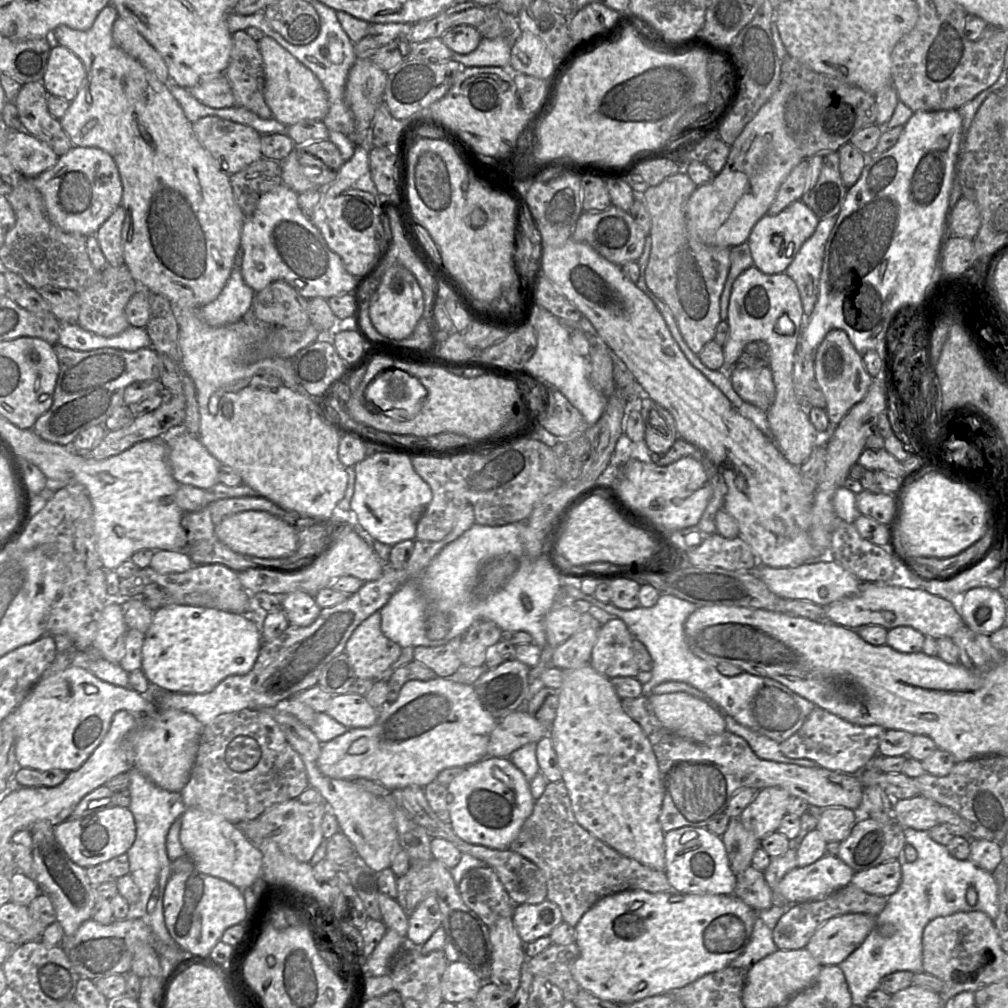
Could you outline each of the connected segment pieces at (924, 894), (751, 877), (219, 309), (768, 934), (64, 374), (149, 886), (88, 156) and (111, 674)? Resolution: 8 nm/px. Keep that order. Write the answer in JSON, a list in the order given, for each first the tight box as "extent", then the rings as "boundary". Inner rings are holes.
[{"extent":[837,828,999,1006],"boundary":[[[904,828],[904,835],[906,844],[917,850],[917,859],[908,862],[902,854],[898,857],[902,871],[898,890],[887,898],[886,907],[876,917],[876,926],[864,942],[837,965],[845,976],[852,1004],[856,1006],[866,1005],[868,995],[878,990],[883,977],[896,971],[923,972],[923,931],[932,919],[956,912],[981,911],[995,921],[999,914],[998,884],[993,873],[979,868],[969,859],[956,859],[945,845],[934,841],[928,831]],[[969,888],[974,888],[978,895],[974,905],[970,905],[966,898]],[[884,924],[895,926],[893,936],[881,936],[879,927]],[[876,949],[880,949],[879,956],[873,955]]]},{"extent":[735,866,775,912],"boundary":[[[749,866],[737,876],[735,895],[757,912],[769,909],[775,903],[764,873]]]},{"extent":[200,248,255,327],"boundary":[[[239,248],[230,277],[223,290],[214,301],[200,309],[200,316],[210,326],[219,327],[235,323],[241,320],[248,312],[251,312],[255,291],[244,282],[241,275],[242,258],[243,250]]]},{"extent":[729,916,778,969],"boundary":[[[757,916],[746,949],[734,959],[729,966],[749,969],[754,964],[777,950],[778,948],[773,941],[772,930],[770,930]]]},{"extent":[33,344,160,447],"boundary":[[[56,344],[54,350],[59,364],[53,403],[34,424],[33,431],[43,440],[70,447],[76,436],[95,425],[104,425],[113,411],[123,405],[127,386],[137,381],[160,380],[160,359],[151,347],[134,352],[100,348],[76,351]]]},{"extent":[127,768,186,948],"boundary":[[[137,768],[127,771],[130,778],[129,790],[131,803],[129,809],[133,813],[136,824],[134,843],[127,851],[129,873],[140,891],[140,900],[132,907],[132,916],[140,917],[170,948],[178,948],[170,936],[164,921],[163,896],[167,882],[171,876],[171,862],[167,855],[166,838],[173,822],[186,810],[180,792],[164,790],[153,783]]]},{"extent":[31,147,123,237],"boundary":[[[72,147],[58,158],[55,166],[31,178],[31,181],[43,197],[50,221],[63,231],[80,233],[85,237],[96,234],[122,201],[123,185],[117,165],[111,155],[96,147]]]},{"extent":[72,649,129,688],"boundary":[[[75,649],[72,665],[82,666],[102,681],[129,688],[129,674],[119,664],[113,664],[101,657],[97,657],[93,650],[87,654],[79,653]]]}]

